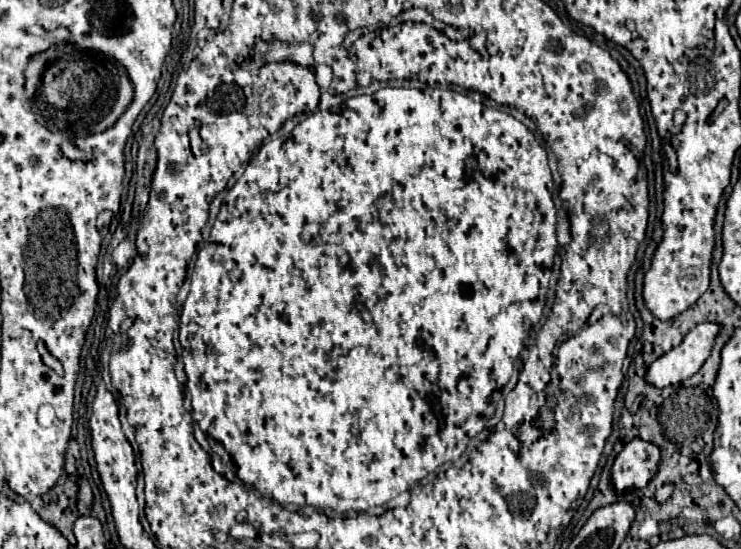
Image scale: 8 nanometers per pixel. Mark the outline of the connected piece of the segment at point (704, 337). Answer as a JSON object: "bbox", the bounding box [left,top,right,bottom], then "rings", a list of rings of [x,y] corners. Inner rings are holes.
{"bbox":[643,323,719,389],"rings":[[[701,323],[693,327],[677,347],[657,357],[645,369],[643,379],[649,385],[659,389],[677,385],[683,379],[689,379],[705,363],[717,333],[719,333],[719,327],[715,327],[715,323]]]}

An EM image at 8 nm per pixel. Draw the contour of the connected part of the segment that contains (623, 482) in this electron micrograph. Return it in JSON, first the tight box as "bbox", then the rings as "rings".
{"bbox":[611,439,659,495],"rings":[[[643,439],[629,441],[623,451],[615,457],[611,467],[611,481],[615,491],[621,495],[625,491],[643,489],[655,475],[659,463],[659,449]]]}

